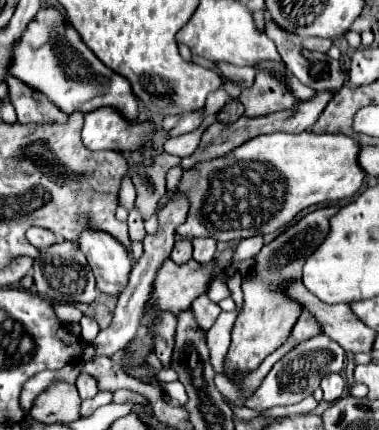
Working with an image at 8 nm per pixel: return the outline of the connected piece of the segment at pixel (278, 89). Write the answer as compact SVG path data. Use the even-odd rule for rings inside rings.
M257 73L251 89L245 89L239 95L239 101L245 105L247 117L275 113L297 103L295 97L285 89L285 85L269 73Z

